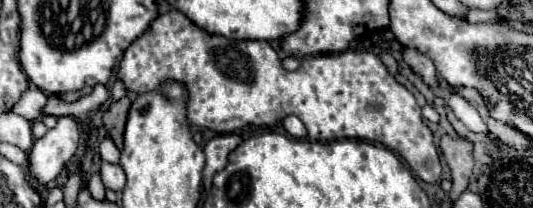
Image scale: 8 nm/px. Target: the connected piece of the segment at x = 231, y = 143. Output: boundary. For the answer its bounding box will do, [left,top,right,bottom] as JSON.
[202,135,242,191]

